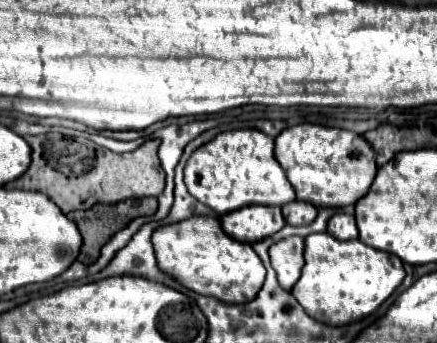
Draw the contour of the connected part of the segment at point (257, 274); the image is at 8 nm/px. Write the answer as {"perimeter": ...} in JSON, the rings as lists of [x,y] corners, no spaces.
{"perimeter":[[[193,216],[177,224],[159,226],[153,232],[155,258],[161,272],[173,276],[181,286],[229,304],[245,304],[257,296],[265,280],[265,268],[251,244],[227,236],[217,218]]]}

